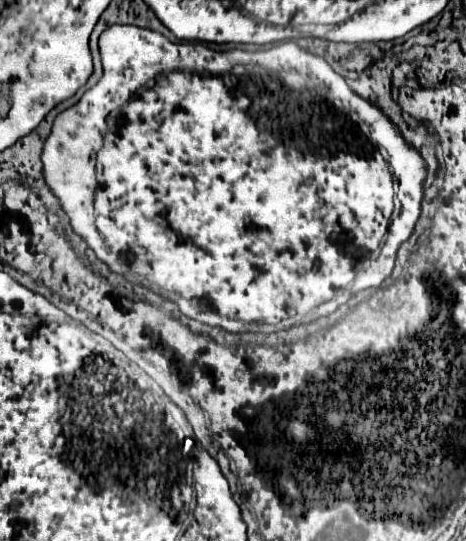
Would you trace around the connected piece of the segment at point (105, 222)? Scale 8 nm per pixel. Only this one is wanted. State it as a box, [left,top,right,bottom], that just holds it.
[41,25,427,333]

